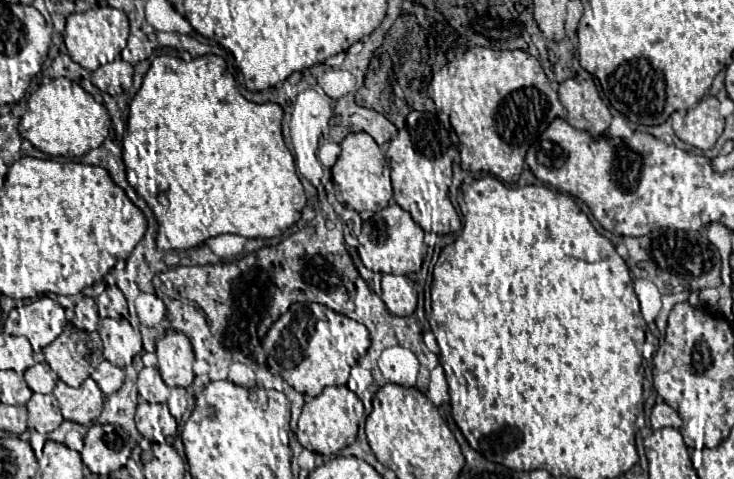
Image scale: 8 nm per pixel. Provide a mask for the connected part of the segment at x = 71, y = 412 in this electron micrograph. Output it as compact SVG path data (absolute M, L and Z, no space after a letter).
M90 377L76 389L58 381L54 387L54 395L60 401L60 411L64 419L80 425L94 423L102 411L104 395Z

